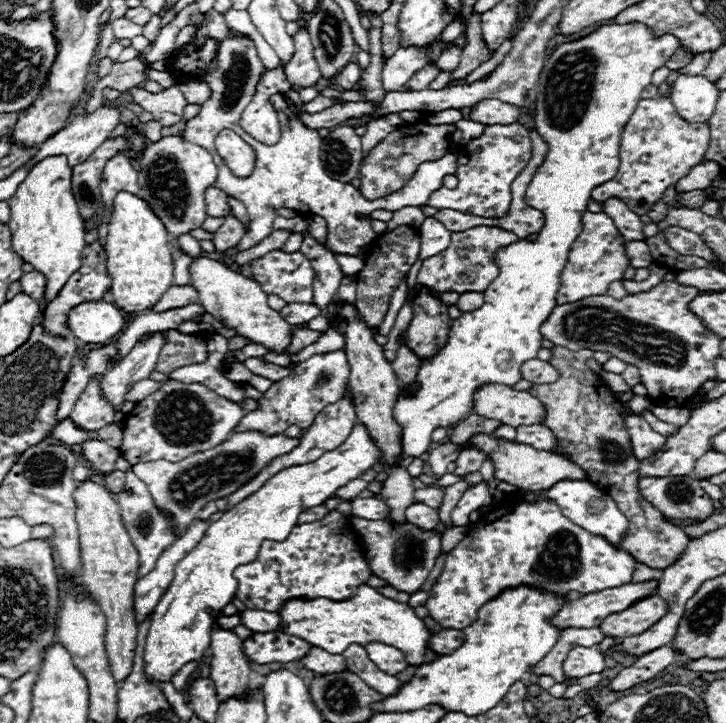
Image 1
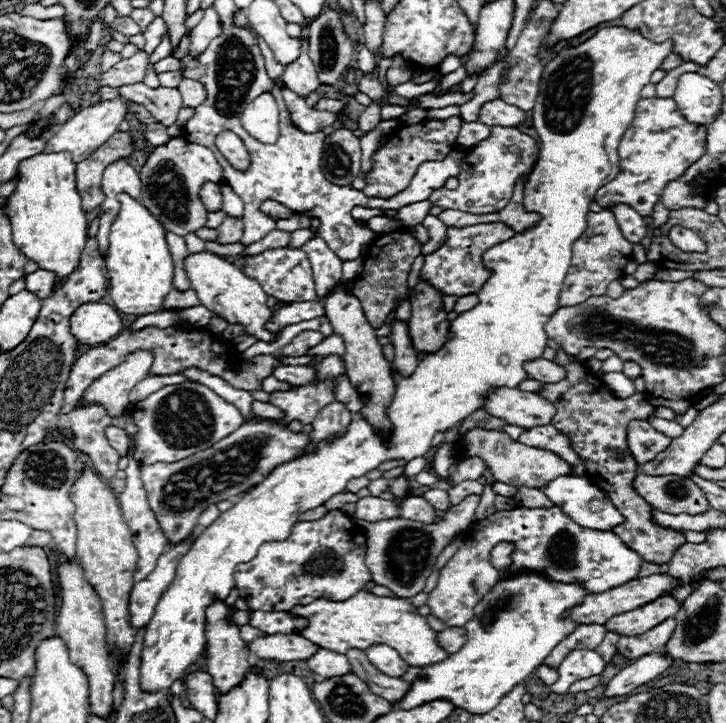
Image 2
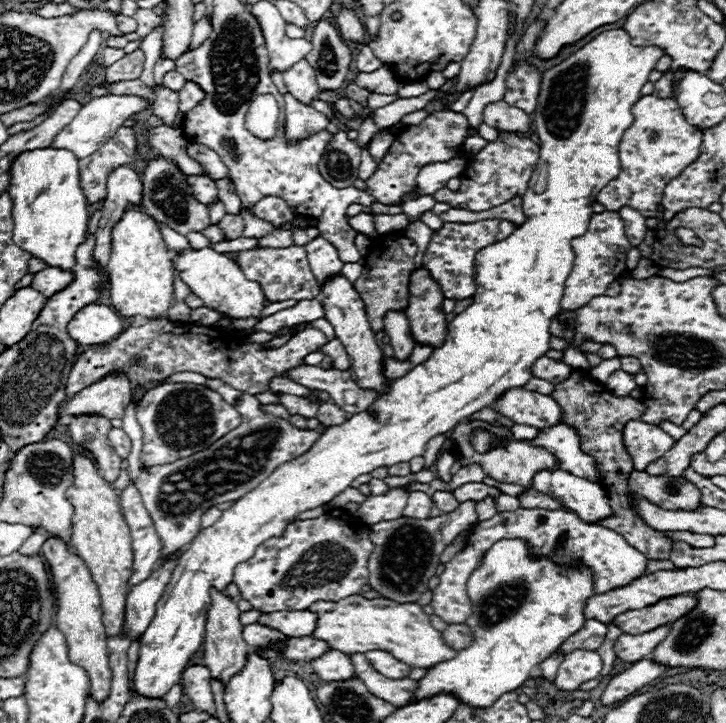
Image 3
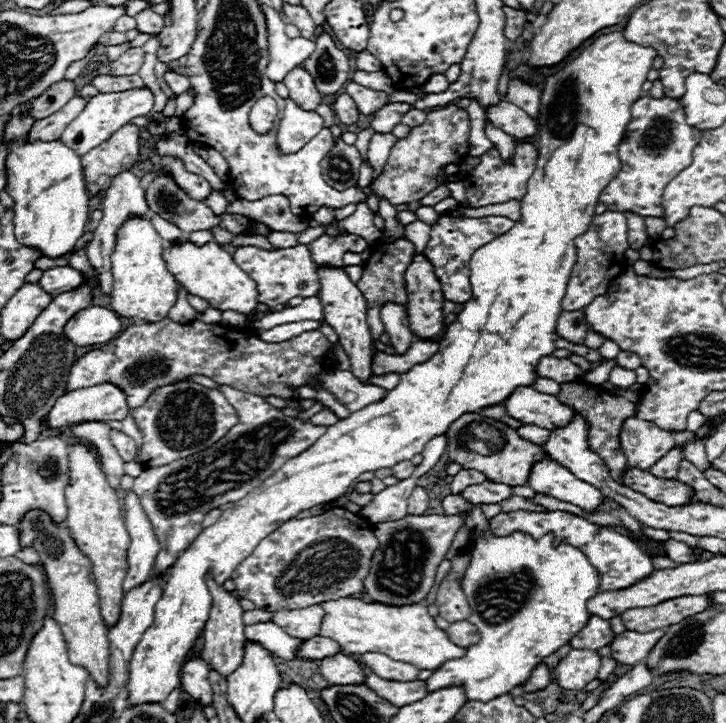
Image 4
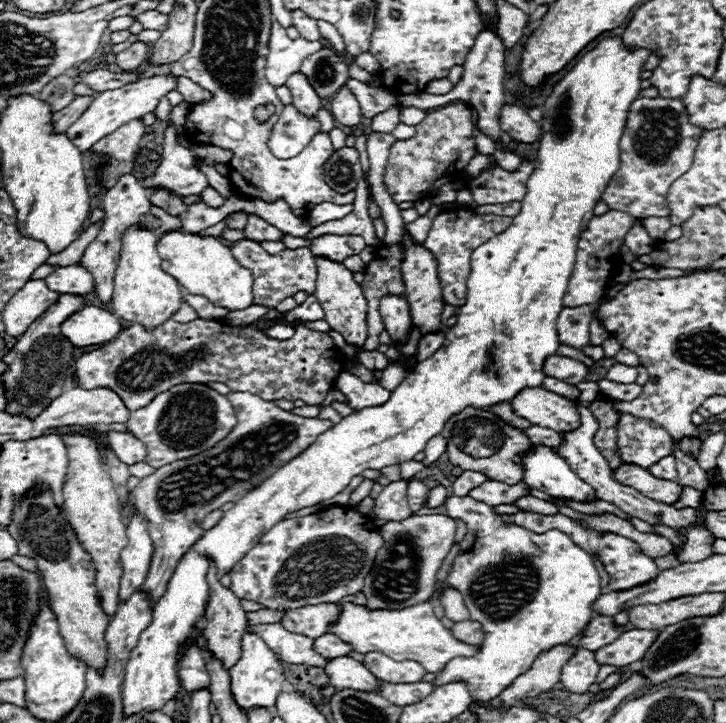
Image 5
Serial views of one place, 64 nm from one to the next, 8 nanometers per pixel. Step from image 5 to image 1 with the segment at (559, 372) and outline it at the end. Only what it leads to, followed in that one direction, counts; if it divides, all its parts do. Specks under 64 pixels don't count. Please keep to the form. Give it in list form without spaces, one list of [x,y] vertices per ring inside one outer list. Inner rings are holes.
[[[528,360],[520,366],[522,378],[532,382],[532,384],[550,384],[552,380],[558,380],[558,370],[554,366],[550,366],[548,362],[542,360]]]

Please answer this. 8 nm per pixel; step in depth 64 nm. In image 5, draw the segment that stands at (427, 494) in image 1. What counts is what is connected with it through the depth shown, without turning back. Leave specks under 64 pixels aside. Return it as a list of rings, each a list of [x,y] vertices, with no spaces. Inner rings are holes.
[[[450,496],[444,506],[448,516],[464,520],[470,530],[470,542],[460,544],[460,552],[444,586],[452,586],[464,596],[470,618],[480,620],[484,628],[484,642],[478,646],[478,652],[472,658],[450,660],[444,670],[436,674],[432,684],[442,686],[448,682],[466,682],[474,700],[488,702],[500,696],[500,692],[504,692],[504,688],[508,688],[518,676],[528,672],[540,652],[570,642],[588,626],[594,616],[592,602],[602,594],[600,574],[594,560],[580,546],[576,546],[570,536],[558,530],[534,534],[516,524],[506,526],[500,514],[492,512],[492,506],[468,496]]]

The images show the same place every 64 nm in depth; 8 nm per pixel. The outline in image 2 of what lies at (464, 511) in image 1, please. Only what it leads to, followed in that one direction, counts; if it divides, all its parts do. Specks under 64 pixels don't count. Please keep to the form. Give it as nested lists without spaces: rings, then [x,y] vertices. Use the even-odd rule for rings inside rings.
[[[480,494],[466,496],[460,504],[452,506],[442,522],[436,524],[422,524],[406,518],[392,518],[392,520],[380,520],[376,524],[368,524],[364,520],[356,520],[356,524],[364,530],[368,552],[366,552],[366,566],[372,572],[372,580],[380,586],[390,588],[400,598],[412,598],[418,592],[424,590],[426,578],[430,576],[438,554],[452,542],[456,532],[470,530],[470,526],[476,522],[476,508],[480,504]],[[384,562],[384,564],[374,564]]]

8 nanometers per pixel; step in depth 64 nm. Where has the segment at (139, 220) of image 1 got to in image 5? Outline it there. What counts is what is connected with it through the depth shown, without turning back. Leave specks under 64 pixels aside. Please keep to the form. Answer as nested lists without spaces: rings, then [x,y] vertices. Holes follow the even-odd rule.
[[[130,226],[122,236],[122,250],[114,274],[112,312],[124,320],[142,324],[146,330],[152,330],[170,320],[172,312],[176,312],[182,302],[180,284],[162,270],[162,260],[156,248],[158,240],[160,238],[154,234],[154,230],[146,226]]]

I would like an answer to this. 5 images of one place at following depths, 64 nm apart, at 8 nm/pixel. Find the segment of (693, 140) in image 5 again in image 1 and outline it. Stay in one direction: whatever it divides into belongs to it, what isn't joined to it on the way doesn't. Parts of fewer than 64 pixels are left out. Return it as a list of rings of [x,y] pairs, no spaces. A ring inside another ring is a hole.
[[[658,96],[640,100],[636,112],[630,116],[620,138],[620,166],[614,180],[608,180],[592,190],[592,198],[604,202],[612,196],[624,200],[632,212],[648,214],[652,204],[662,198],[668,186],[684,178],[698,162],[702,162],[710,144],[710,128],[700,122],[686,122],[680,118],[670,98]]]

